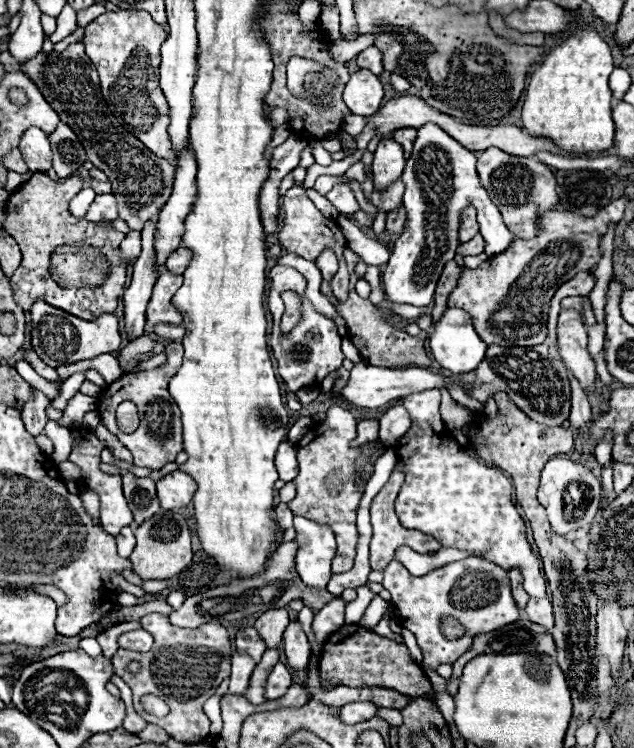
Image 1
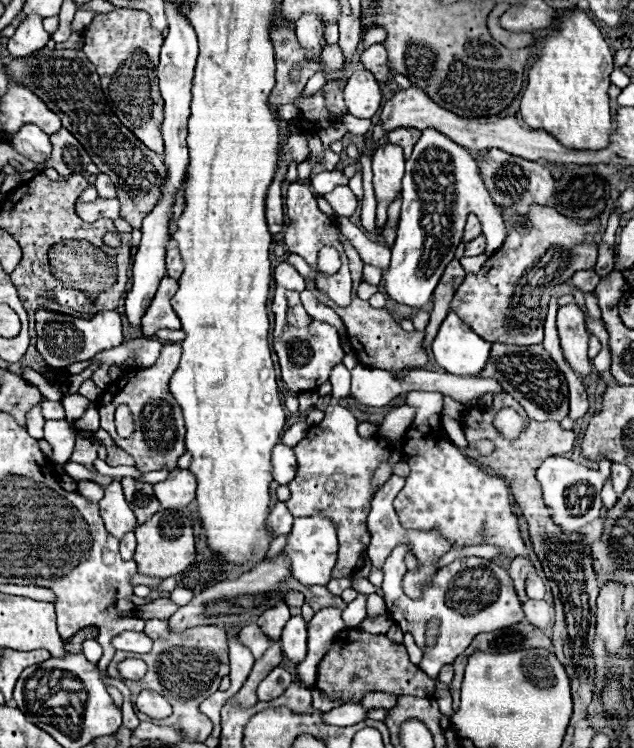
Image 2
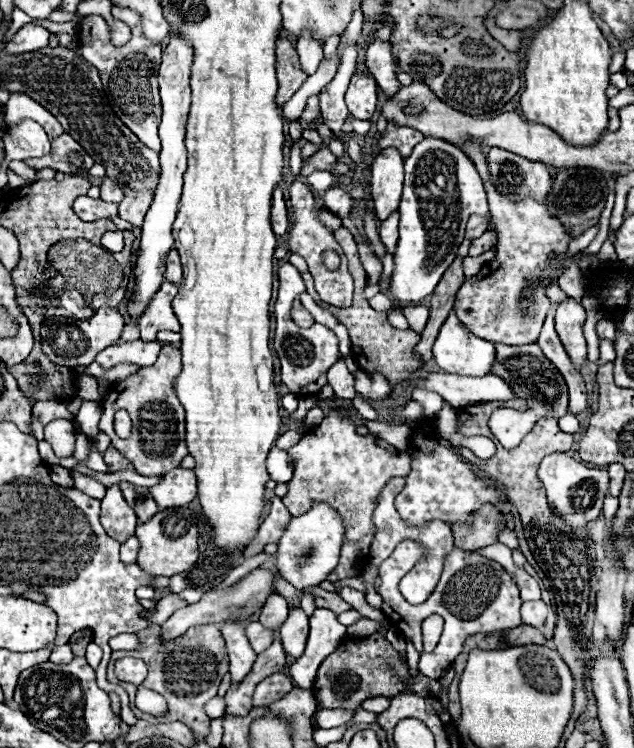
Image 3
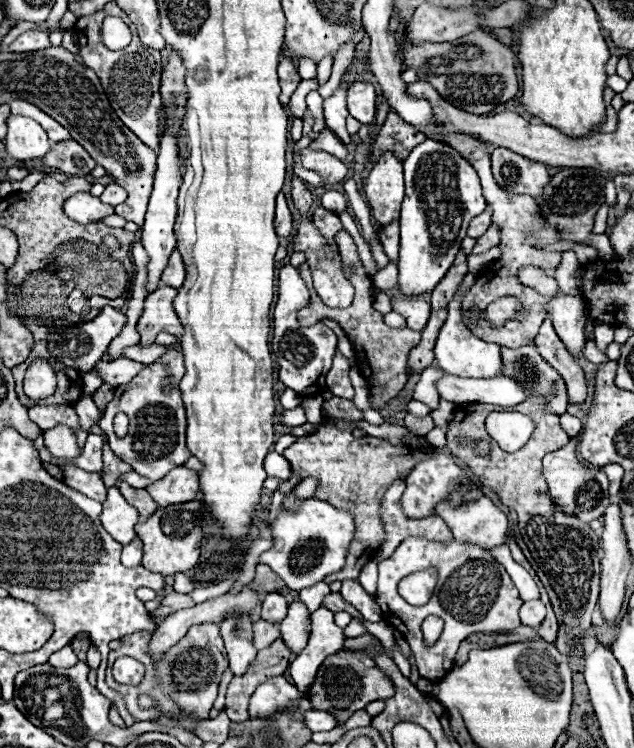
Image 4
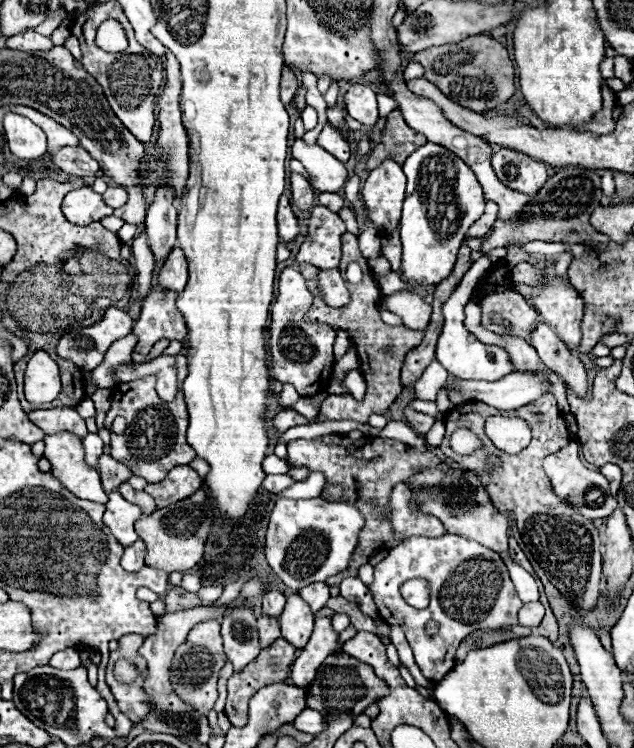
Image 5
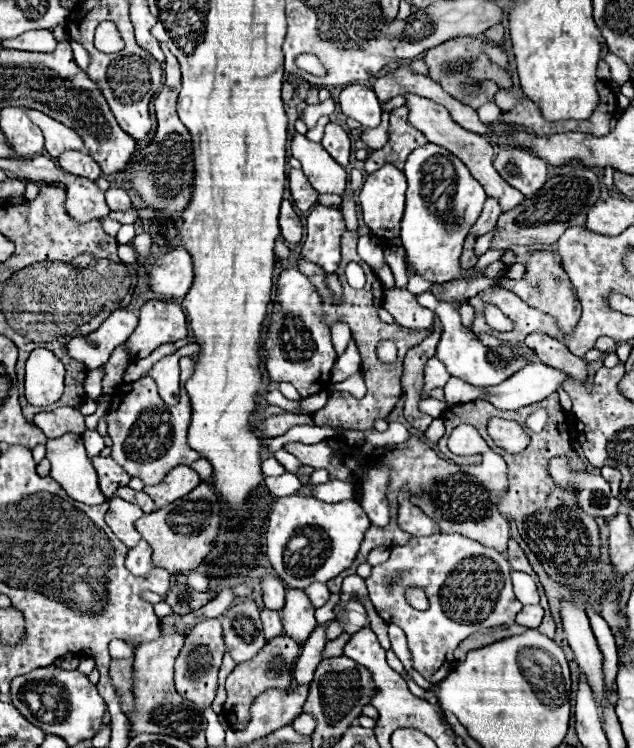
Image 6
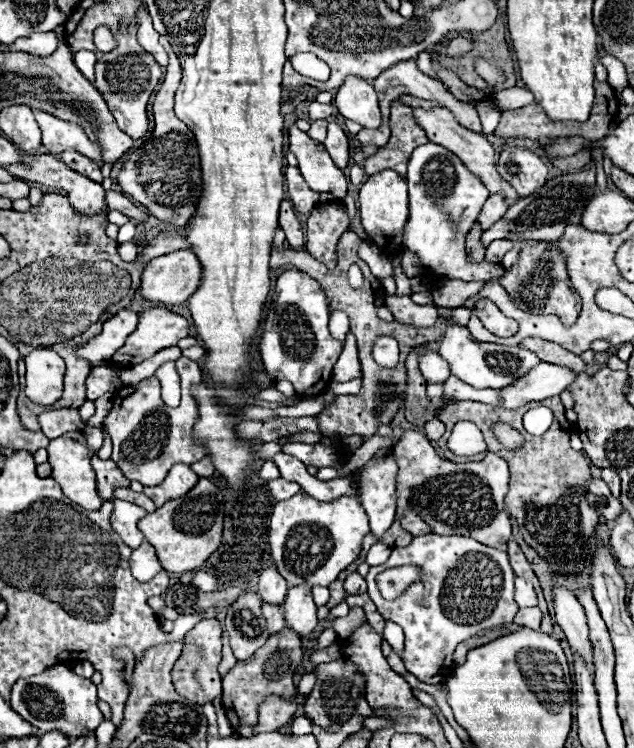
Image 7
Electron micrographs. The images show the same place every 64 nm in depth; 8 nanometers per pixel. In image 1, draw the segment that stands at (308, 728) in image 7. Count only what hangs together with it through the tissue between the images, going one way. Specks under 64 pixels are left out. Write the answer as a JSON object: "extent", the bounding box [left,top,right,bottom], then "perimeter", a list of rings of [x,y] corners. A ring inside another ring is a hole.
{"extent":[338,702,378,724],"perimeter":[[[352,702],[352,704],[346,704],[338,710],[338,718],[344,724],[358,724],[358,722],[364,722],[364,720],[370,720],[372,716],[376,716],[376,710],[378,710],[376,704]]]}

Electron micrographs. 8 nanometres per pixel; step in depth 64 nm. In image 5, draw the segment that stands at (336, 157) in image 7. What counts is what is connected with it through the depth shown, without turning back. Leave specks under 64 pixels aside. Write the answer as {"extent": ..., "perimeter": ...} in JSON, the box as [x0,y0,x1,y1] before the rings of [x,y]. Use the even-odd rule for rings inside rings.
{"extent":[318,124,350,162],"perimeter":[[[330,124],[324,126],[324,130],[320,132],[320,138],[318,138],[318,144],[328,150],[330,154],[334,154],[340,162],[348,162],[350,158],[350,146],[348,146],[348,140],[346,136],[342,136],[342,132]]]}

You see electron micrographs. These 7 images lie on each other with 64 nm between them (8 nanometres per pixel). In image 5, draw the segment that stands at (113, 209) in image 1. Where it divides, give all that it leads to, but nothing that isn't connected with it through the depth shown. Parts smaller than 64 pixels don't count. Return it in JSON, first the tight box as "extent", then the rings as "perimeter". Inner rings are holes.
{"extent":[62,186,112,224],"perimeter":[[[82,186],[68,192],[68,198],[64,198],[62,204],[64,216],[74,224],[92,224],[102,220],[104,216],[112,216],[112,208],[108,208],[100,194],[92,190],[92,186]]]}

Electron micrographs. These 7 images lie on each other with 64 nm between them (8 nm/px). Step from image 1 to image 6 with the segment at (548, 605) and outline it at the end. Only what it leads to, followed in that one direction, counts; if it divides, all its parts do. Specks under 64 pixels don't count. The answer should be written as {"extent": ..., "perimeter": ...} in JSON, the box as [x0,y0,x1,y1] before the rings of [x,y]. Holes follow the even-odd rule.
{"extent":[516,606,544,628],"perimeter":[[[524,606],[516,614],[516,624],[526,628],[538,628],[542,622],[542,616],[544,616],[544,610],[540,606]]]}

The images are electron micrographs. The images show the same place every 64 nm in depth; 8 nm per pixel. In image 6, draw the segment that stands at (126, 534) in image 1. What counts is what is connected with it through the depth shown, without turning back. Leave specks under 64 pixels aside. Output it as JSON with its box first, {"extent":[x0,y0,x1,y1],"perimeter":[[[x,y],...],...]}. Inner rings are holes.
{"extent":[126,540,156,578],"perimeter":[[[140,540],[140,544],[134,546],[134,548],[128,552],[128,556],[126,556],[126,568],[128,568],[134,576],[140,576],[140,578],[148,576],[148,572],[150,572],[152,568],[156,568],[156,566],[152,564],[152,548],[150,548],[144,540]]]}

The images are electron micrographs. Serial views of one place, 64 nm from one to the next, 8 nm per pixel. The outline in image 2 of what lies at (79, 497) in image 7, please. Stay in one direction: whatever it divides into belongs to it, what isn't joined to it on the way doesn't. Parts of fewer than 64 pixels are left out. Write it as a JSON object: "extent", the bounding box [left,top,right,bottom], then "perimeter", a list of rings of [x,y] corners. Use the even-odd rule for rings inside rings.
{"extent":[44,420,104,502],"perimeter":[[[46,420],[44,440],[48,440],[54,450],[54,462],[64,464],[64,462],[68,462],[68,458],[74,450],[76,430],[66,420]],[[78,480],[78,492],[90,502],[100,502],[104,496],[102,486],[96,482],[90,482],[90,480]]]}

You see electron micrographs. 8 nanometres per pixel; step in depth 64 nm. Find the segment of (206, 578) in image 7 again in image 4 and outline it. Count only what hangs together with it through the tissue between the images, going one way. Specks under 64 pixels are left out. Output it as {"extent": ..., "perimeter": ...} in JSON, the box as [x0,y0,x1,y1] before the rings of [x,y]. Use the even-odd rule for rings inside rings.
{"extent":[174,574,194,594],"perimeter":[[[176,574],[174,590],[178,590],[178,592],[184,592],[184,594],[188,594],[188,592],[192,592],[192,590],[194,590],[194,580],[192,580],[192,578],[188,578],[186,574]]]}

